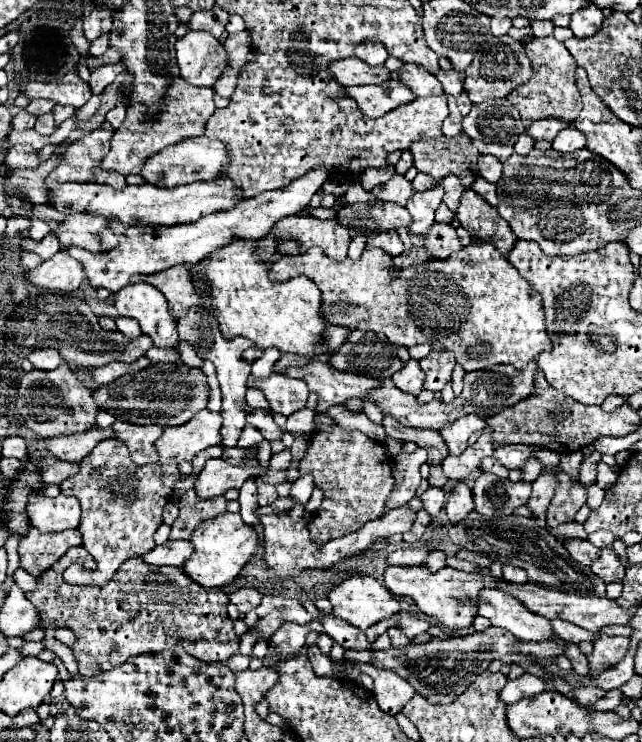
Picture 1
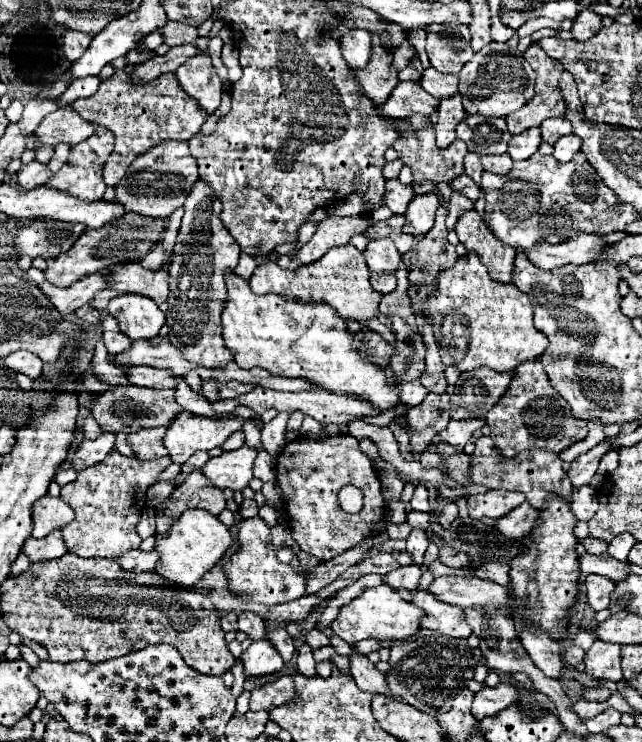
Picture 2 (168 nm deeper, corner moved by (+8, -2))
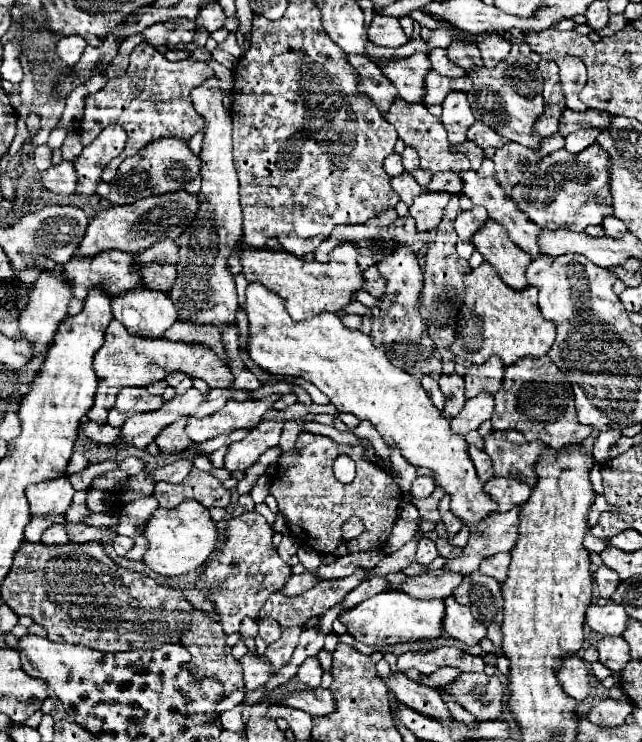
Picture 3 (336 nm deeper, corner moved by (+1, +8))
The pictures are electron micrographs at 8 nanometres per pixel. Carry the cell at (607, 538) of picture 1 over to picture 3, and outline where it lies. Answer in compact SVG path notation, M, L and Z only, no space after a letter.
M587 532L587 534L585 534L583 546L587 548L587 552L597 552L597 554L601 554L601 552L605 550L605 542L603 542L603 540L599 540L599 538L595 538L591 532Z

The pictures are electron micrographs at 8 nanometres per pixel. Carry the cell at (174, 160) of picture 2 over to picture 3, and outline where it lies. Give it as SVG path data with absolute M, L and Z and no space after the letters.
M169 138L155 140L153 144L147 144L145 148L141 148L141 152L137 152L119 166L117 176L111 180L111 192L107 200L113 206L121 206L121 204L133 204L135 200L147 198L149 194L177 192L197 176L199 164L201 160L189 150L187 142L169 140Z

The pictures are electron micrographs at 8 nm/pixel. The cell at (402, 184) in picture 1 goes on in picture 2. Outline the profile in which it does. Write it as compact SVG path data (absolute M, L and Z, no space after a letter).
M386 180L384 206L388 206L394 214L404 214L408 202L414 198L412 186L402 184L400 180Z

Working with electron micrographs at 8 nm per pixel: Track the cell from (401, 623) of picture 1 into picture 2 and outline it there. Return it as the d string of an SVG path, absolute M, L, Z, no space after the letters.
M365 639L354 644L354 647L361 654L368 655L370 652L377 651L380 648L381 641L376 639Z

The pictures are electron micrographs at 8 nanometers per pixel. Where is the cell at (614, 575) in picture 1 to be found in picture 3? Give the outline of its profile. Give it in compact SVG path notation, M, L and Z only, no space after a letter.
M599 566L597 572L595 572L595 582L597 582L601 598L611 598L613 592L617 590L617 586L619 586L619 576L611 568Z

